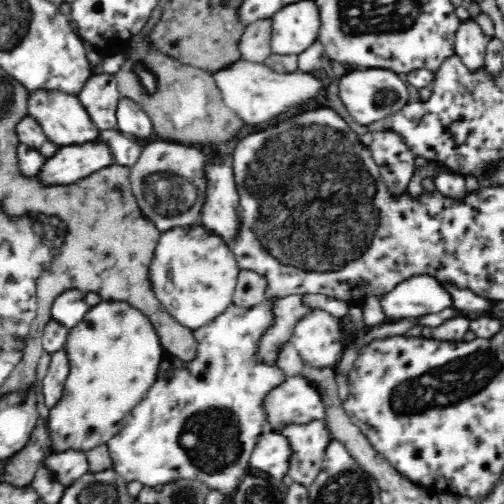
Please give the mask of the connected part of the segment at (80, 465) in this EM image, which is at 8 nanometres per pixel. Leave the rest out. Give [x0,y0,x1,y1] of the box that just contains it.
[44,450,89,487]

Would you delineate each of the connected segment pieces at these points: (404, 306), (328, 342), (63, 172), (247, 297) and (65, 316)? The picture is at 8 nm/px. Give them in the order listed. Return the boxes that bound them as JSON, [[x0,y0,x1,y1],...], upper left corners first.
[[381,274,452,322],[290,309,346,370],[38,140,114,186],[233,269,269,308],[51,289,89,329]]

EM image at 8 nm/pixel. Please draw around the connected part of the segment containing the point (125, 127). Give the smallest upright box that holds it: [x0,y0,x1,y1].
[116,97,155,143]

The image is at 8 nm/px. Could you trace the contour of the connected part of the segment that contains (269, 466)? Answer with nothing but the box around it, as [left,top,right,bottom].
[249,432,290,479]

